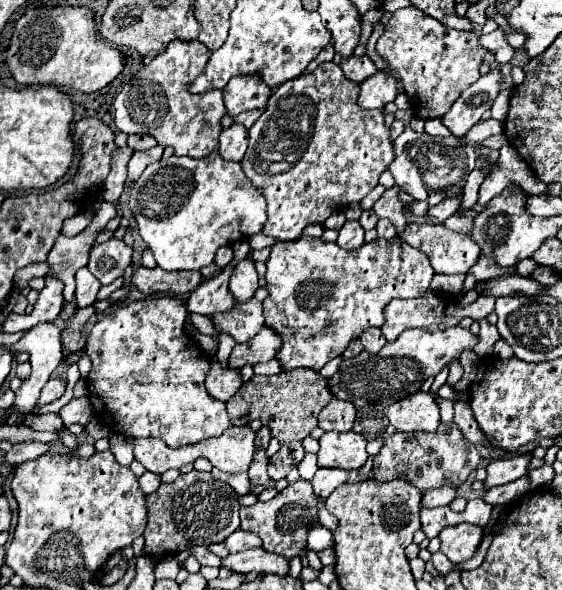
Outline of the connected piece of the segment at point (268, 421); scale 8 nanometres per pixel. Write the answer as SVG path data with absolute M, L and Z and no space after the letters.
M291 369L271 377L255 375L251 381L245 381L227 401L227 413L235 425L247 425L253 419L261 419L261 423L271 429L271 435L279 439L281 449L269 459L269 477L277 481L303 459L305 449L301 441L317 427L317 417L331 399L333 393L329 389L329 379L321 377L315 369Z

